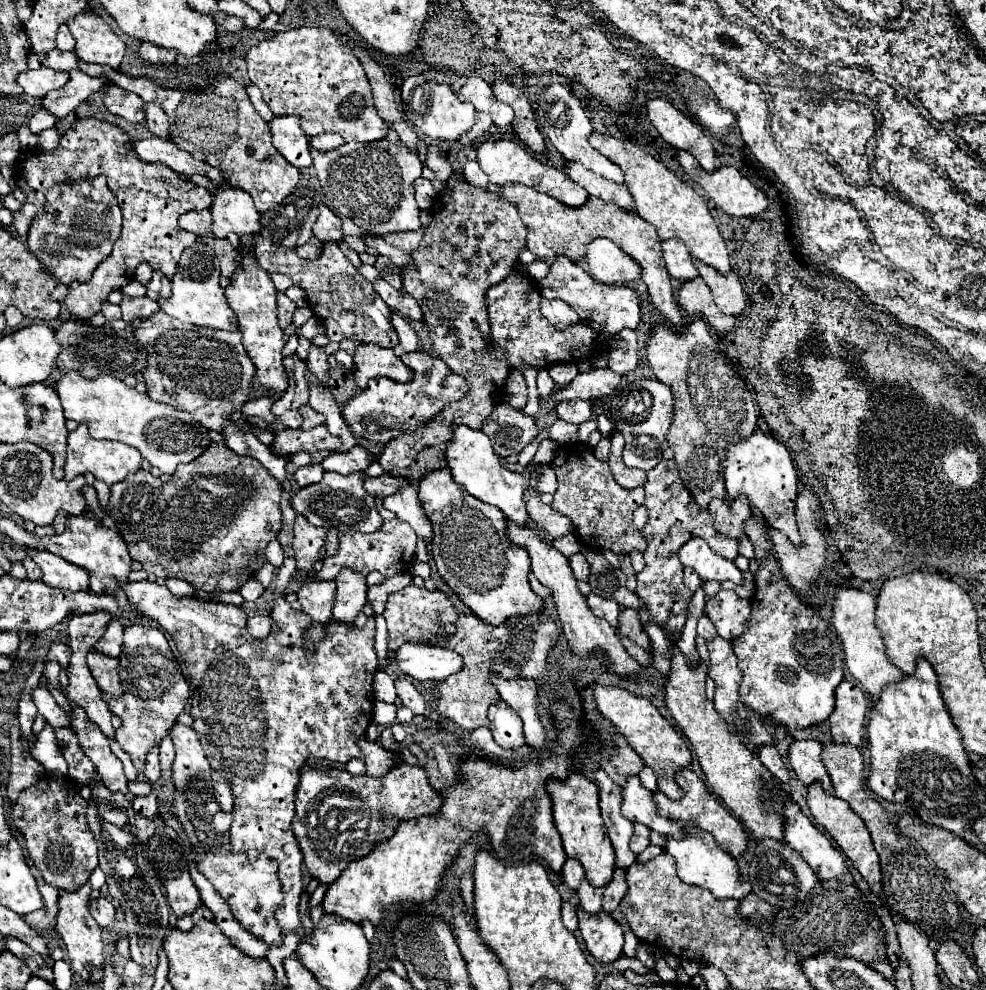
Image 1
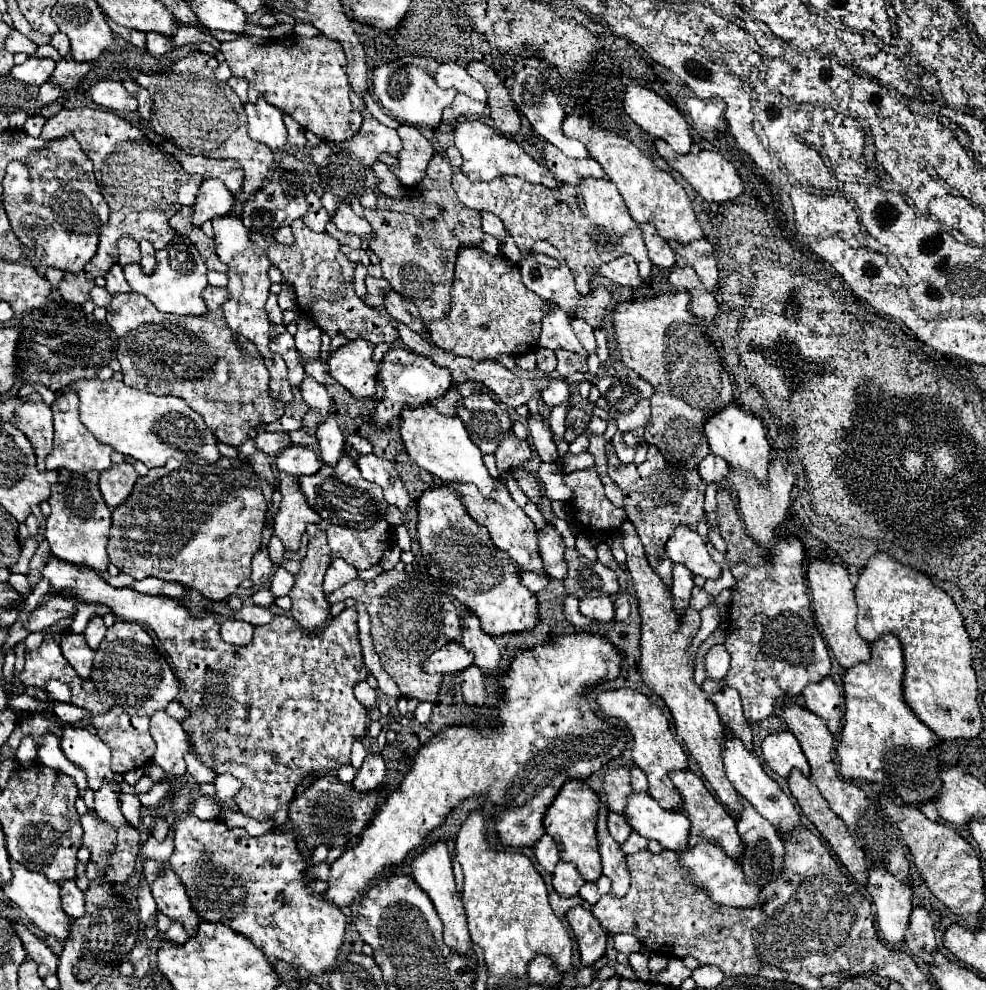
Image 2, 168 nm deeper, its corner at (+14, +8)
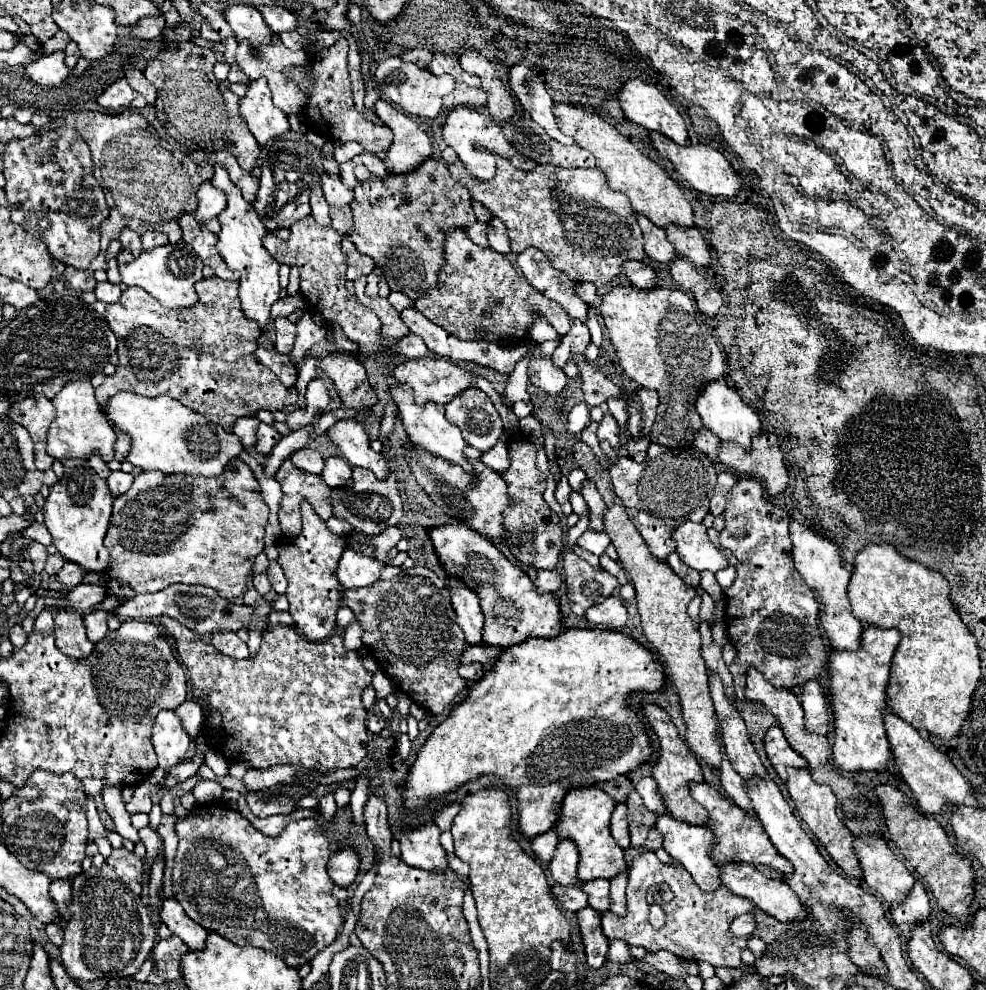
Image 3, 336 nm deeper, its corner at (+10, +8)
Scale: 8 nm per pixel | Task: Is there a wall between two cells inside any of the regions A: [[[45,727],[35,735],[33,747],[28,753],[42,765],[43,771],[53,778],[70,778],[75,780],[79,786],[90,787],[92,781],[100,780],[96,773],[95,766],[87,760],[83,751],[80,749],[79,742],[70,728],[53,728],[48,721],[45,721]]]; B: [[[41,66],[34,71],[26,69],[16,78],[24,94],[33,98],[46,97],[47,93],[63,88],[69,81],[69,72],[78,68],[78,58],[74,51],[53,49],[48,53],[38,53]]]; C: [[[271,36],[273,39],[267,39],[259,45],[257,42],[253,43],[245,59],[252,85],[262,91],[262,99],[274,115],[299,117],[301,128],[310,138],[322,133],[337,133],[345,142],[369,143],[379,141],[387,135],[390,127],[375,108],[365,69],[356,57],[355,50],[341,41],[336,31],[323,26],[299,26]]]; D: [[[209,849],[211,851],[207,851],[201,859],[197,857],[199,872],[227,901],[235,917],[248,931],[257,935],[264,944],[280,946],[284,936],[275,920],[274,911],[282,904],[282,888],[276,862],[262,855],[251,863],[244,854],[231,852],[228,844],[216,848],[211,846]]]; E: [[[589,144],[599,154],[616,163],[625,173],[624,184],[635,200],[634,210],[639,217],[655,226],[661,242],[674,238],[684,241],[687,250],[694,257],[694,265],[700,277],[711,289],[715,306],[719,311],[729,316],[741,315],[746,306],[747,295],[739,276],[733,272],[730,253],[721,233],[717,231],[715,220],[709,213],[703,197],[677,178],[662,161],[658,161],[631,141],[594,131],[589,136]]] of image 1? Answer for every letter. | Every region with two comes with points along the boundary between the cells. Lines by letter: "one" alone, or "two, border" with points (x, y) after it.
A: two, border (54, 728), (55, 741), (66, 762), (67, 776)
B: two, border (41, 64), (55, 68), (68, 72)
C: one
D: one
E: two, border (694, 260), (697, 259), (709, 264), (723, 274), (732, 272)

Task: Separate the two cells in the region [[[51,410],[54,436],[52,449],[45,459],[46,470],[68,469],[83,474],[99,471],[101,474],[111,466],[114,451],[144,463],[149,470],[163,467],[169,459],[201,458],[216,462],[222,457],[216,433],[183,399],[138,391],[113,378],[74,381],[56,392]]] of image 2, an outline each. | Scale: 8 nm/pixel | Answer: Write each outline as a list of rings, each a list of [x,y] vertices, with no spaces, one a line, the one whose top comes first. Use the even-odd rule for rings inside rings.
[[[98,378],[77,380],[56,395],[69,390],[77,391],[80,396],[80,420],[85,428],[98,441],[111,445],[114,451],[125,457],[144,463],[149,470],[163,467],[169,459],[201,458],[216,462],[222,457],[216,433],[181,398],[138,391],[113,378],[106,381]]]
[[[69,390],[56,395],[51,410],[54,417],[54,436],[52,449],[46,457],[46,470],[68,469],[70,472],[86,474],[88,471],[99,471],[99,474],[109,469],[112,464],[111,455],[114,452],[107,445],[90,433],[80,420],[80,396],[77,391]]]

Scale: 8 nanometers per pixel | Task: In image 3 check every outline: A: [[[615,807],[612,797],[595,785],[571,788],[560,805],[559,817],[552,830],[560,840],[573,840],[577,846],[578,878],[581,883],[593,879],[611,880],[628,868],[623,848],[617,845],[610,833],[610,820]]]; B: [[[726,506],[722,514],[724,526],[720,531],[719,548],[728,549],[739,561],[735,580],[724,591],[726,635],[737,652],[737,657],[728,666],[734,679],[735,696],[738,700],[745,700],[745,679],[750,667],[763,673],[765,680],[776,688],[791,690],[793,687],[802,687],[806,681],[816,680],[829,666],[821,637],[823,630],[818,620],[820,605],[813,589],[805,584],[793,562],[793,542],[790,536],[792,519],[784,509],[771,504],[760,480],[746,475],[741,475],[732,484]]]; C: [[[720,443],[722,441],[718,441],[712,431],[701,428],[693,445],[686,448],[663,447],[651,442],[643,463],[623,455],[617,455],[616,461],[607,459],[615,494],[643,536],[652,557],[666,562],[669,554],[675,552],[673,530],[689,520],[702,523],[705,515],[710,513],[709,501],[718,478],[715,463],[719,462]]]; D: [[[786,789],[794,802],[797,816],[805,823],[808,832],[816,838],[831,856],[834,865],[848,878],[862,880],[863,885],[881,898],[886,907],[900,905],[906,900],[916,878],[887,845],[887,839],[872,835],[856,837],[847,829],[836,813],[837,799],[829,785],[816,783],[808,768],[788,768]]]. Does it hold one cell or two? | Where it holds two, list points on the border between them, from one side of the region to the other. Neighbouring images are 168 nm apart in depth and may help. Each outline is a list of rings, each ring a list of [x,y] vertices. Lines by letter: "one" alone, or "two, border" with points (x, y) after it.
A: one
B: one
C: two, border (693, 445), (704, 454), (714, 464)
D: two, border (855, 836), (853, 848), (862, 871), (862, 879)

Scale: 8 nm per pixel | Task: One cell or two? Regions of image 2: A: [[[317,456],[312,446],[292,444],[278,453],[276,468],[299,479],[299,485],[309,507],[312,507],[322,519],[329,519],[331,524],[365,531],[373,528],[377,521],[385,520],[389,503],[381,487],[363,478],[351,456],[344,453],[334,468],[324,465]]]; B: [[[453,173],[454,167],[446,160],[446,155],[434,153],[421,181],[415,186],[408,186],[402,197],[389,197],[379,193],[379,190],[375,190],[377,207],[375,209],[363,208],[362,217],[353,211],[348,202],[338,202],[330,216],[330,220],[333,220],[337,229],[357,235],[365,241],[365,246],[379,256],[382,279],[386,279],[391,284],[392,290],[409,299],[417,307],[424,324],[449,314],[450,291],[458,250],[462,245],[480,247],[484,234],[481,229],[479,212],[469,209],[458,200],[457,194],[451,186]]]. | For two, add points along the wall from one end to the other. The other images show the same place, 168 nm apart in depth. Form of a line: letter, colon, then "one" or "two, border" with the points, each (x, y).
A: two, border (323, 464), (312, 475), (297, 477)
B: two, border (362, 217), (371, 227), (371, 232), (365, 241)

